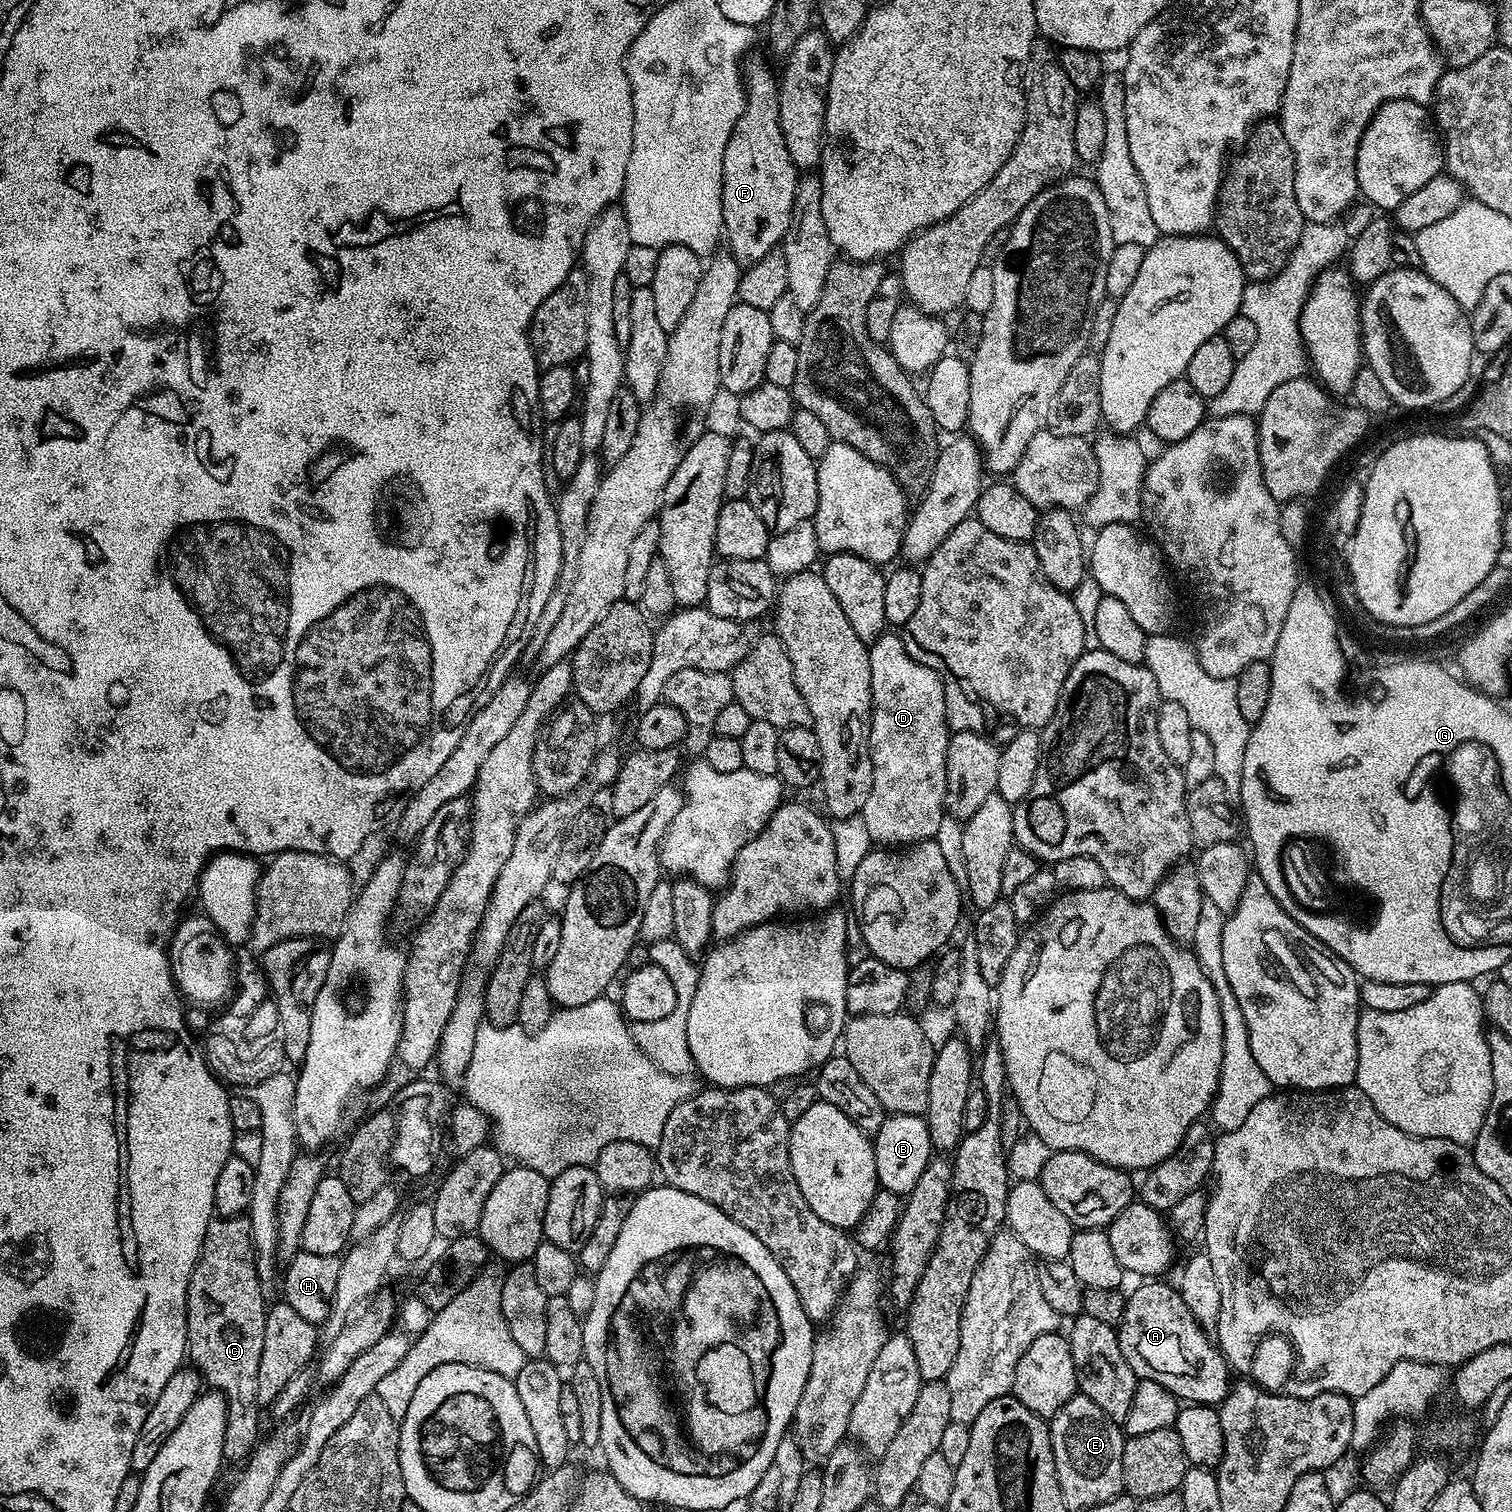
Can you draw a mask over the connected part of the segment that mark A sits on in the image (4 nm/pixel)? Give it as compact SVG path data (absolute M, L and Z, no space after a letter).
M1140 1282L1136 1289L1127 1293L1122 1310L1122 1322L1116 1328L1118 1346L1122 1346L1122 1355L1130 1365L1130 1370L1140 1380L1153 1380L1158 1386L1166 1386L1175 1394L1177 1400L1189 1404L1207 1404L1218 1406L1228 1397L1230 1365L1223 1352L1214 1343L1213 1337L1190 1314L1186 1302L1182 1302L1179 1287L1164 1282Z

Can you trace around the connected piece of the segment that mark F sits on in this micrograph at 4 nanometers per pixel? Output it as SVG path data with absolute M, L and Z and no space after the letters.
M752 64L743 69L744 97L746 106L742 118L726 142L726 154L722 158L722 218L724 219L723 235L728 240L727 251L741 266L751 266L762 262L766 254L781 247L786 230L792 221L792 207L796 193L798 169L786 150L786 138L782 138L782 126L778 122L780 105L780 86L777 77L764 64Z

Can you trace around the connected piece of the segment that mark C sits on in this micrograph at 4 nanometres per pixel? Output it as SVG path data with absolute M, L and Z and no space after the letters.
M247 1215L243 1216L216 1216L206 1226L204 1244L200 1248L200 1257L192 1271L192 1277L188 1283L188 1321L186 1322L186 1338L188 1339L187 1359L191 1367L200 1373L203 1383L209 1389L222 1393L226 1398L226 1438L222 1442L225 1461L240 1460L247 1461L253 1449L261 1437L260 1433L260 1412L262 1405L258 1402L258 1362L262 1359L262 1338L266 1338L266 1303L264 1304L264 1292L260 1277L256 1275L256 1250L252 1246L252 1224L248 1221Z

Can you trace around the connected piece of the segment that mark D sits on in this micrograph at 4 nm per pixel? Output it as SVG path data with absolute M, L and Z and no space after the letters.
M885 634L870 645L870 682L872 683L872 725L870 726L870 758L872 789L866 798L862 817L866 830L876 846L911 846L931 840L946 815L946 750L950 729L946 718L946 694L940 675L930 666L922 666L906 650L899 635Z

